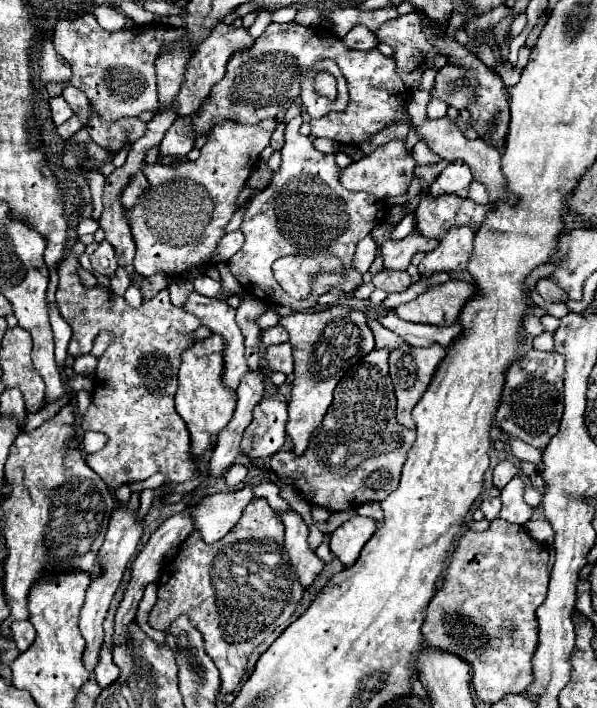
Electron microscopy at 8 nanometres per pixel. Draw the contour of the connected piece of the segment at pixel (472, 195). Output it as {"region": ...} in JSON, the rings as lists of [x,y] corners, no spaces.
{"region":[[[473,180],[472,184],[470,185],[468,198],[476,202],[477,204],[490,204],[489,195],[487,194],[485,186],[477,180]]]}

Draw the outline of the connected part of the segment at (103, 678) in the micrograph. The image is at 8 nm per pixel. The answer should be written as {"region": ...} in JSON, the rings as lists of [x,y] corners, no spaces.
{"region":[[[106,646],[100,648],[100,656],[98,656],[98,664],[94,668],[94,674],[96,674],[96,680],[102,688],[112,684],[120,674],[118,666],[112,662],[112,650],[108,650]]]}

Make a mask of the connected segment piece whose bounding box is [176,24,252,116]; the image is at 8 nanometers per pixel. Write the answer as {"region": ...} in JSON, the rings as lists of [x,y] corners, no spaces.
{"region":[[[218,24],[212,34],[196,46],[194,56],[188,60],[186,64],[186,80],[182,84],[180,90],[180,100],[176,104],[176,112],[180,116],[186,116],[190,112],[196,112],[196,100],[200,100],[200,96],[208,94],[208,88],[220,80],[220,76],[224,76],[224,64],[228,62],[228,56],[232,56],[232,50],[236,48],[246,48],[248,44],[252,44],[252,38],[248,36],[248,32],[244,28],[234,28],[234,26],[226,26],[226,24]]]}

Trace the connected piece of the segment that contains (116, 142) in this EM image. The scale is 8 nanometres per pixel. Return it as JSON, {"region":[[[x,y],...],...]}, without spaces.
{"region":[[[90,106],[90,110],[92,114],[86,128],[92,140],[96,140],[96,144],[104,148],[112,148],[112,152],[118,152],[126,142],[138,140],[146,130],[146,124],[138,118],[120,118],[114,122],[106,122],[106,120],[100,120],[94,106]]]}

